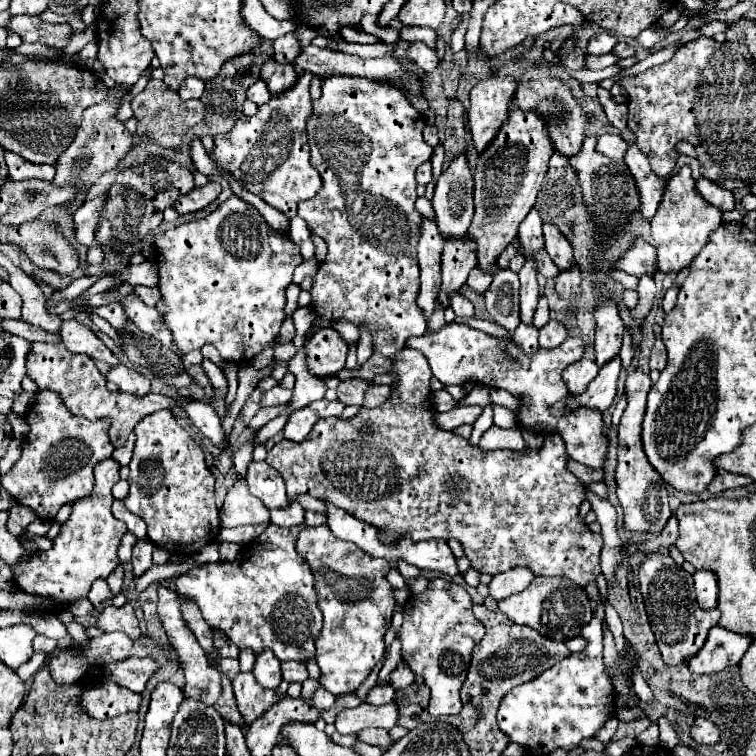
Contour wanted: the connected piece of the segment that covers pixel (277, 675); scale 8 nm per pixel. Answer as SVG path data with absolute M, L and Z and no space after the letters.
M263 651L257 655L253 675L257 683L265 689L277 689L281 683L281 661L271 655L271 651Z

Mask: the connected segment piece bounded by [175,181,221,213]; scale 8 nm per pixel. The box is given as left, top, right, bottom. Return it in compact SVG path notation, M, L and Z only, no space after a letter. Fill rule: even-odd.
M209 181L207 185L199 187L199 189L193 189L193 191L189 191L187 195L181 195L181 197L175 201L175 209L177 209L179 213L199 211L199 209L207 207L211 201L215 201L219 193L221 193L221 185L215 183L215 181Z

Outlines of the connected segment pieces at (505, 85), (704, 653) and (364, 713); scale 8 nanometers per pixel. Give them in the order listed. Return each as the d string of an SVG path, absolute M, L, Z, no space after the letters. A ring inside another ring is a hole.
M489 75L481 79L471 89L471 105L469 105L469 125L473 145L481 153L491 139L497 135L499 125L507 121L511 107L511 91L515 91L513 77L497 77Z
M713 627L701 651L687 663L695 675L709 675L725 671L733 665L739 665L741 655L747 651L751 639L743 635L731 635L721 627Z
M361 703L355 709L343 709L335 719L335 729L345 735L345 733L357 733L367 727L391 729L395 727L395 723L397 723L397 711L393 703L381 707Z

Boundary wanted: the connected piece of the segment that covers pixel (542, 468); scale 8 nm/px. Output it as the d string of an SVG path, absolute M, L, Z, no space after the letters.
M405 347L403 351L399 351L399 355L393 357L395 365L391 369L391 375L397 375L397 385L393 385L393 393L391 397L379 405L377 409L361 409L361 413L357 413L355 417L349 419L341 419L341 417L331 417L331 419L319 419L315 423L315 427L311 429L309 437L301 443L295 441L281 441L279 445L275 445L269 453L267 453L267 463L279 471L279 475L283 477L285 485L287 485L287 495L289 499L295 499L295 495L301 493L309 493L311 497L323 499L333 503L335 507L345 509L347 513L351 513L353 517L371 523L375 527L381 529L383 533L383 541L395 541L397 537L409 533L413 541L424 539L457 539L463 545L464 553L471 563L471 567L477 569L479 573L503 573L507 569L513 567L529 567L535 575L547 575L547 577L565 577L575 581L579 587L587 587L589 583L595 583L597 577L601 575L601 565L599 565L599 557L601 557L601 545L603 545L603 537L597 533L591 533L587 523L579 519L579 505L583 503L585 495L583 495L583 483L577 481L577 477L573 473L567 471L565 461L567 461L567 453L565 453L565 445L563 439L559 435L545 435L545 445L541 449L541 453L537 451L529 451L529 453L519 453L519 451L483 451L477 445L471 445L469 439L453 435L451 431L441 431L433 425L433 407L429 409L429 379L431 379L431 369L427 359L421 355L421 351L417 349L409 349Z

